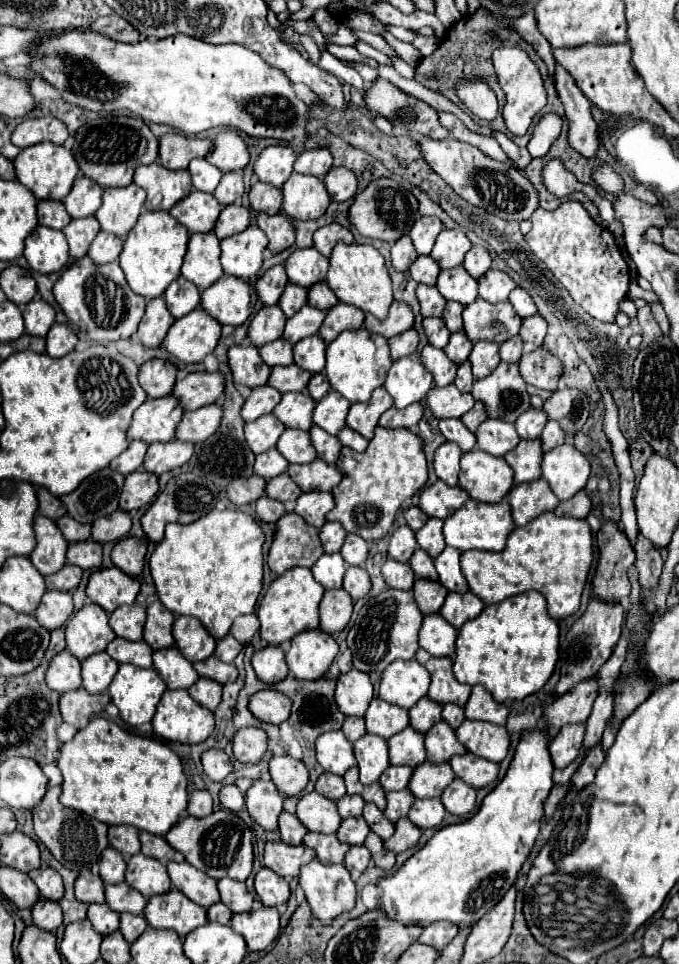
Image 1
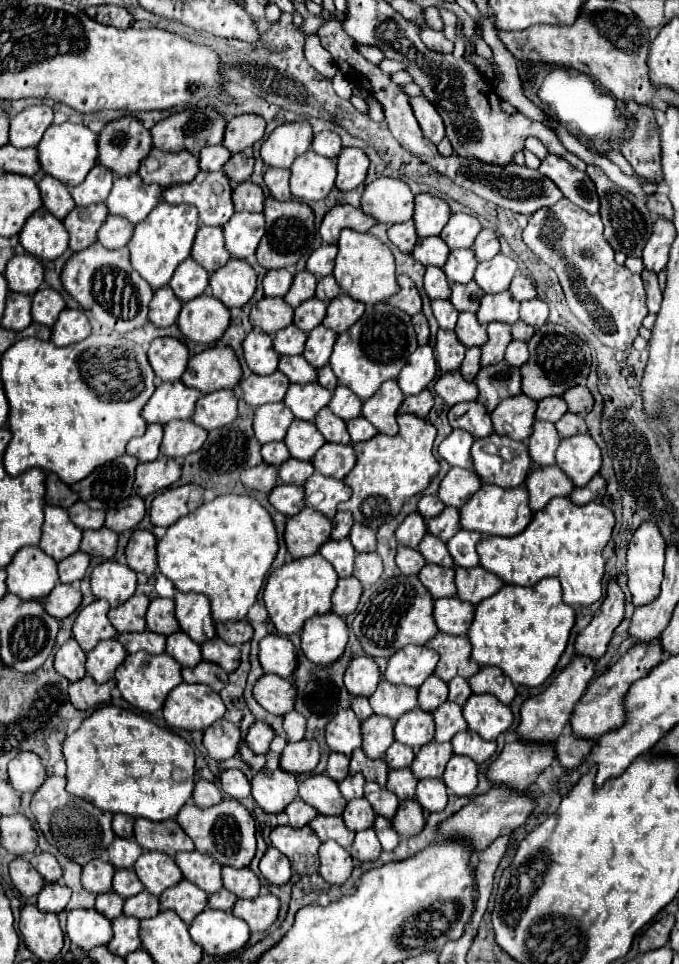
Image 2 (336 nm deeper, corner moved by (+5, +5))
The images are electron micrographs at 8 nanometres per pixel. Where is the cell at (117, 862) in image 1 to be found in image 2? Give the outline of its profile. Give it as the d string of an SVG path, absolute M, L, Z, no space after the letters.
M116 838L110 844L108 854L110 854L110 862L116 868L132 868L134 862L138 860L138 856L142 854L142 848L132 838Z

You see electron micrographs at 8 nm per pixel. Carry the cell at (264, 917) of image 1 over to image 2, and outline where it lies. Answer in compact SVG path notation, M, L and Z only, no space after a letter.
M268 894L268 896L256 896L252 900L236 900L232 914L242 918L252 932L264 932L274 924L278 910L280 900Z

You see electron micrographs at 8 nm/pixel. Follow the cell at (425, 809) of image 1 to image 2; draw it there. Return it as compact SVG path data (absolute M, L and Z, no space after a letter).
M440 778L420 780L416 788L416 800L422 804L426 812L442 812L448 802L444 780Z

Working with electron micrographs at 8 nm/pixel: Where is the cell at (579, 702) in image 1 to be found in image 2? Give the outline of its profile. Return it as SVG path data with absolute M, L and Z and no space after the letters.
M520 740L506 744L502 754L486 768L486 778L494 786L506 786L510 790L522 792L548 768L554 760L552 746L536 746Z

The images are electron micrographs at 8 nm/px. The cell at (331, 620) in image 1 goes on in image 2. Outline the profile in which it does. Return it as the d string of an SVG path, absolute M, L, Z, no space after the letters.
M354 576L340 578L332 596L332 610L340 616L348 616L358 608L360 596L362 596L362 584Z

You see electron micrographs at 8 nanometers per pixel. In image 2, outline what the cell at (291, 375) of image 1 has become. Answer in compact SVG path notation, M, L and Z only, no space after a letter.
M280 356L278 370L284 372L294 384L308 384L316 380L316 368L310 366L302 356Z

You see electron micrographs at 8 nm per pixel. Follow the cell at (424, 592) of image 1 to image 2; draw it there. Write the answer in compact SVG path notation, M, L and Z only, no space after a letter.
M426 564L420 574L420 582L430 590L432 598L444 598L444 596L456 596L454 586L454 568L444 568L436 564Z

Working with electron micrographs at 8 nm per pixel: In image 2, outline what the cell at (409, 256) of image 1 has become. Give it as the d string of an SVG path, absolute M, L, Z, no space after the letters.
M412 220L402 222L402 224L392 224L388 228L388 236L390 236L390 242L406 254L410 254L414 250L416 242L418 242L418 234L416 234L416 228L414 228Z

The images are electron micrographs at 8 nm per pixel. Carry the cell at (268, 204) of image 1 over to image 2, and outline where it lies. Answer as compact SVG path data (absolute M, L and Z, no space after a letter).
M268 168L268 172L264 174L264 182L276 200L290 200L292 198L288 180L290 180L290 170L286 170L286 168L284 170L282 168Z

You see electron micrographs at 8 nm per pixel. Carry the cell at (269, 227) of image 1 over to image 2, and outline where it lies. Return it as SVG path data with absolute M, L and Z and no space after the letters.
M272 196L264 200L264 216L266 216L266 234L258 244L258 264L266 270L274 268L294 268L296 262L302 256L308 256L312 252L312 240L314 240L314 214L312 208L306 202L298 200L274 200Z

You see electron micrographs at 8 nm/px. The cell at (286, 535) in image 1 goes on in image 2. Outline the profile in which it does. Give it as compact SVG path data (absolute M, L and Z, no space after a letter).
M304 508L300 514L292 516L284 530L286 548L294 558L304 558L316 554L324 542L330 540L332 520L322 516L312 508Z

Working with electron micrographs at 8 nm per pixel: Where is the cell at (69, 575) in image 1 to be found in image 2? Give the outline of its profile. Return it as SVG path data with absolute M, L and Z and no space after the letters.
M78 552L78 554L72 554L72 556L64 558L62 562L58 562L60 582L62 584L72 584L72 582L82 580L88 566L90 566L90 554L86 554L86 552Z

